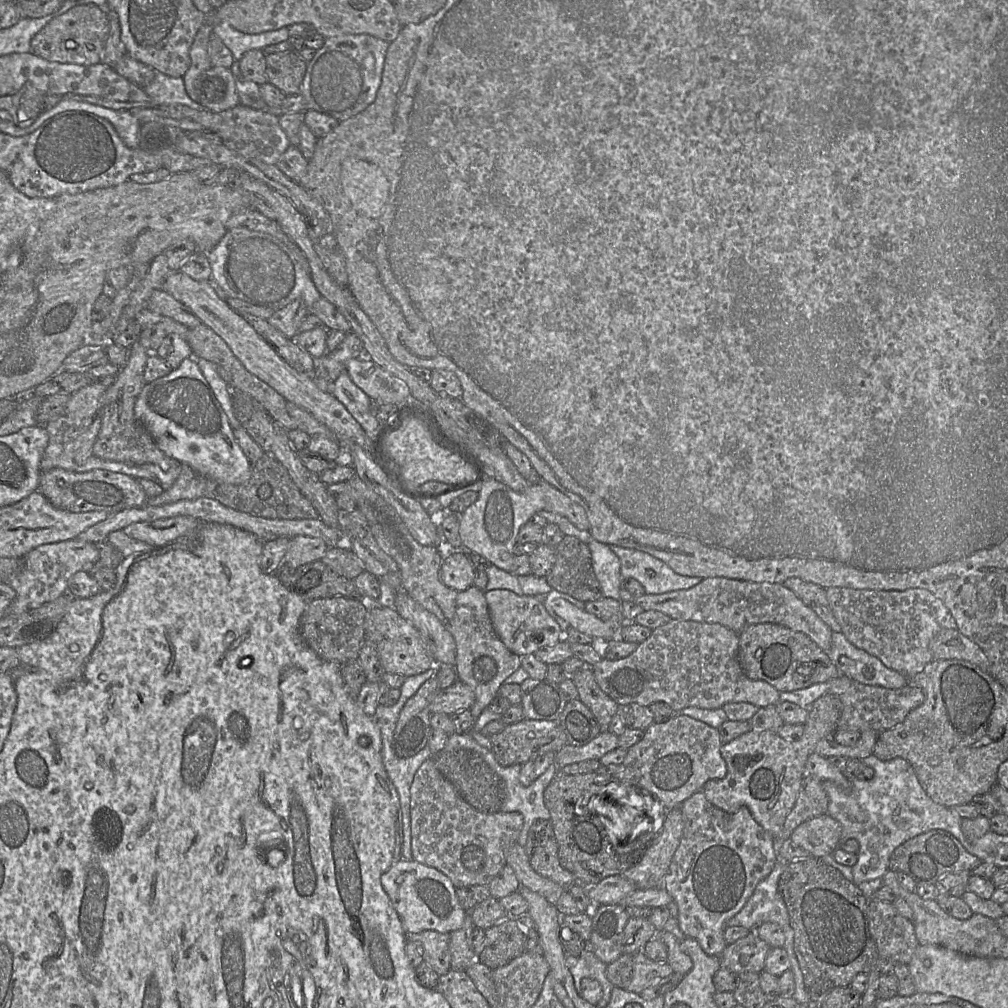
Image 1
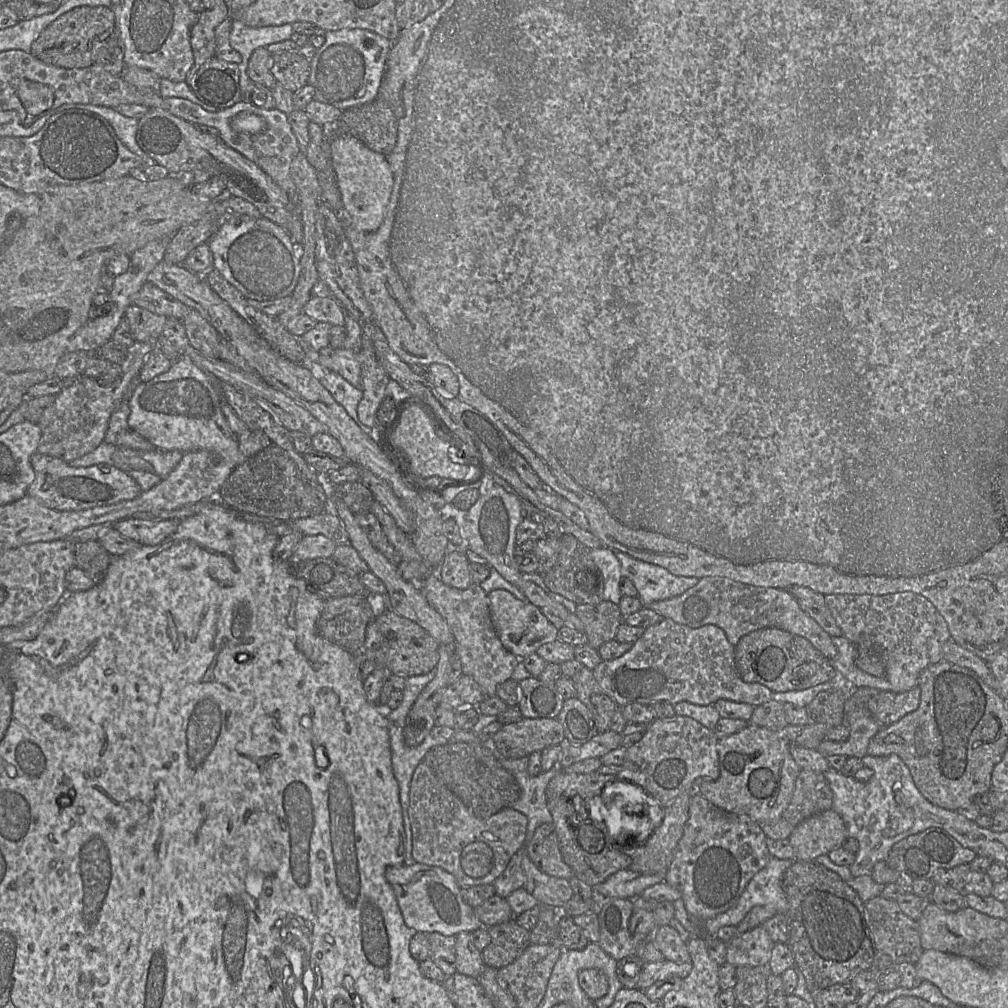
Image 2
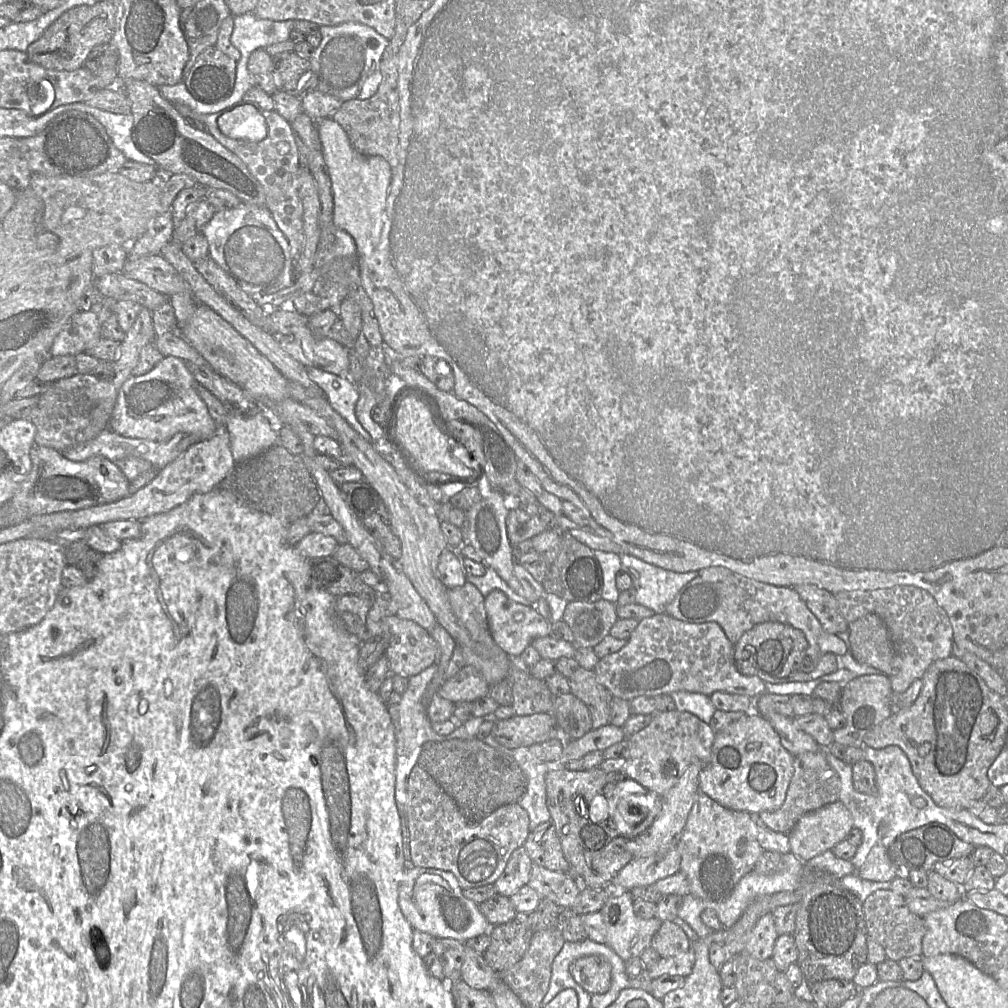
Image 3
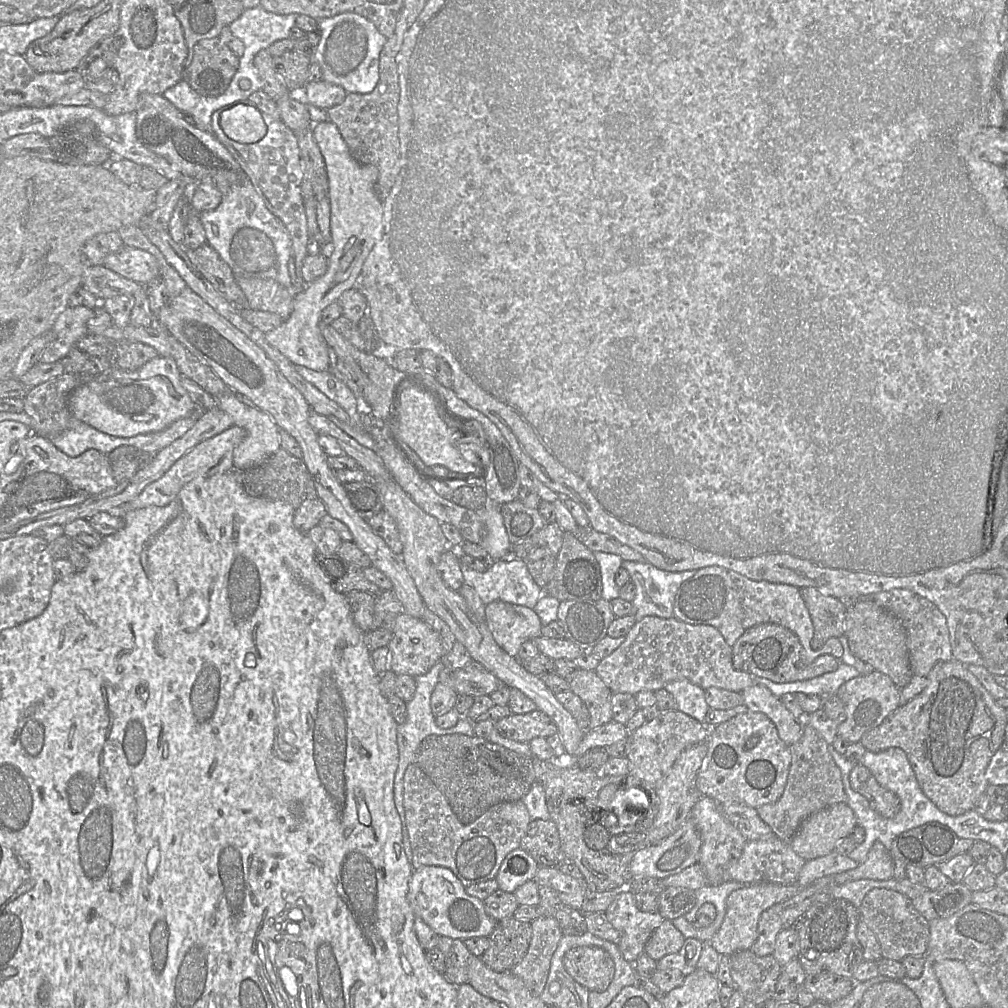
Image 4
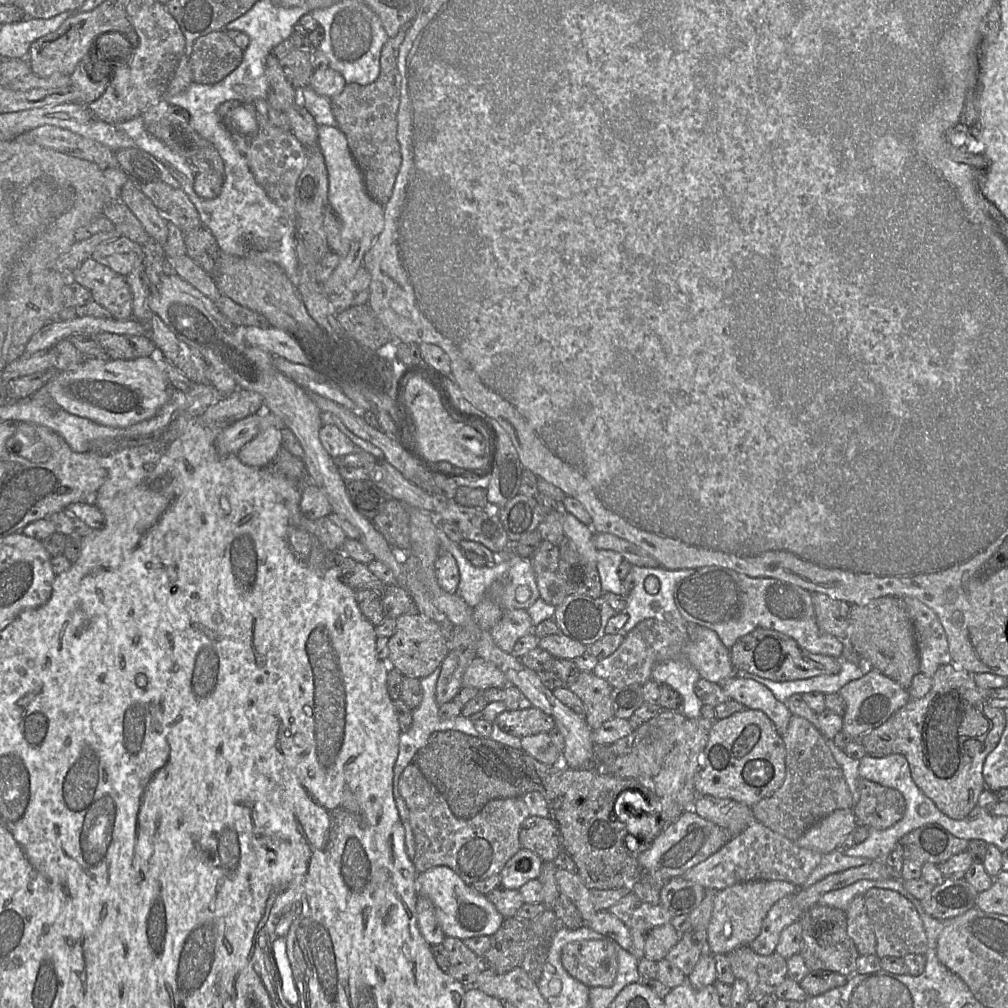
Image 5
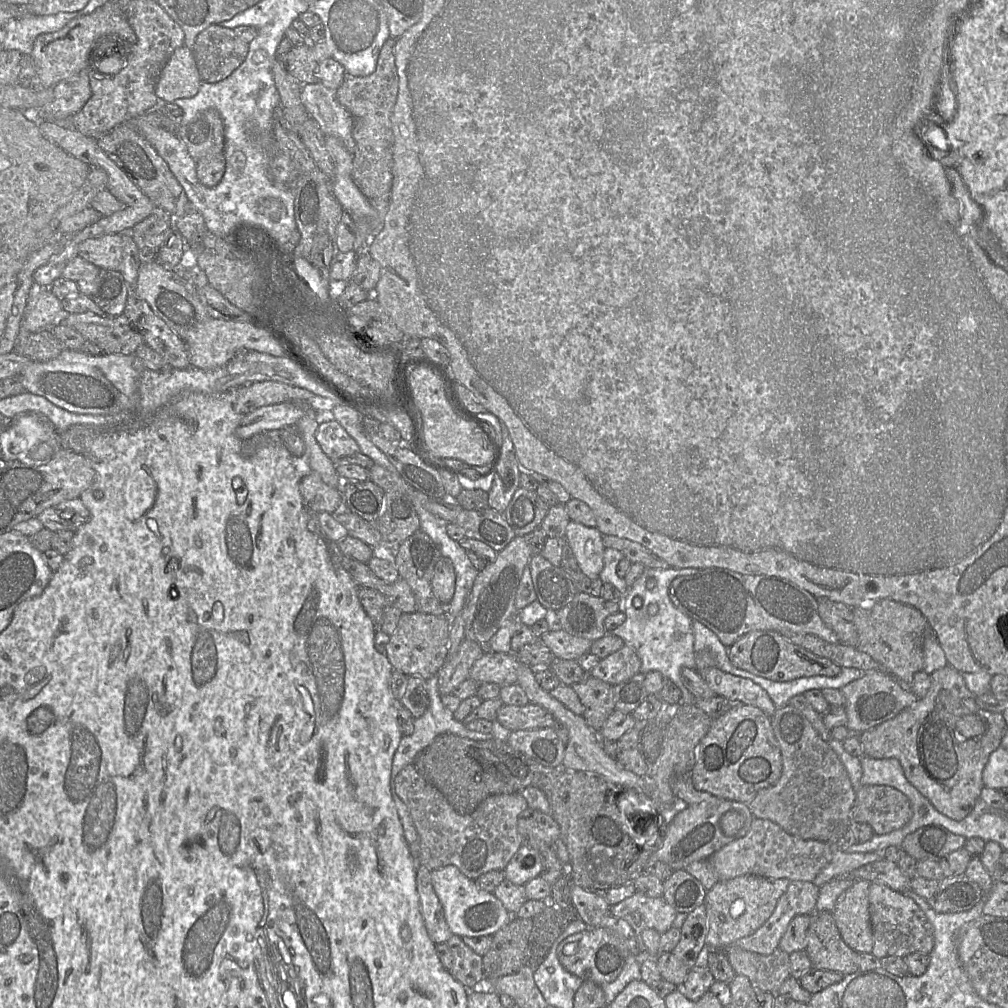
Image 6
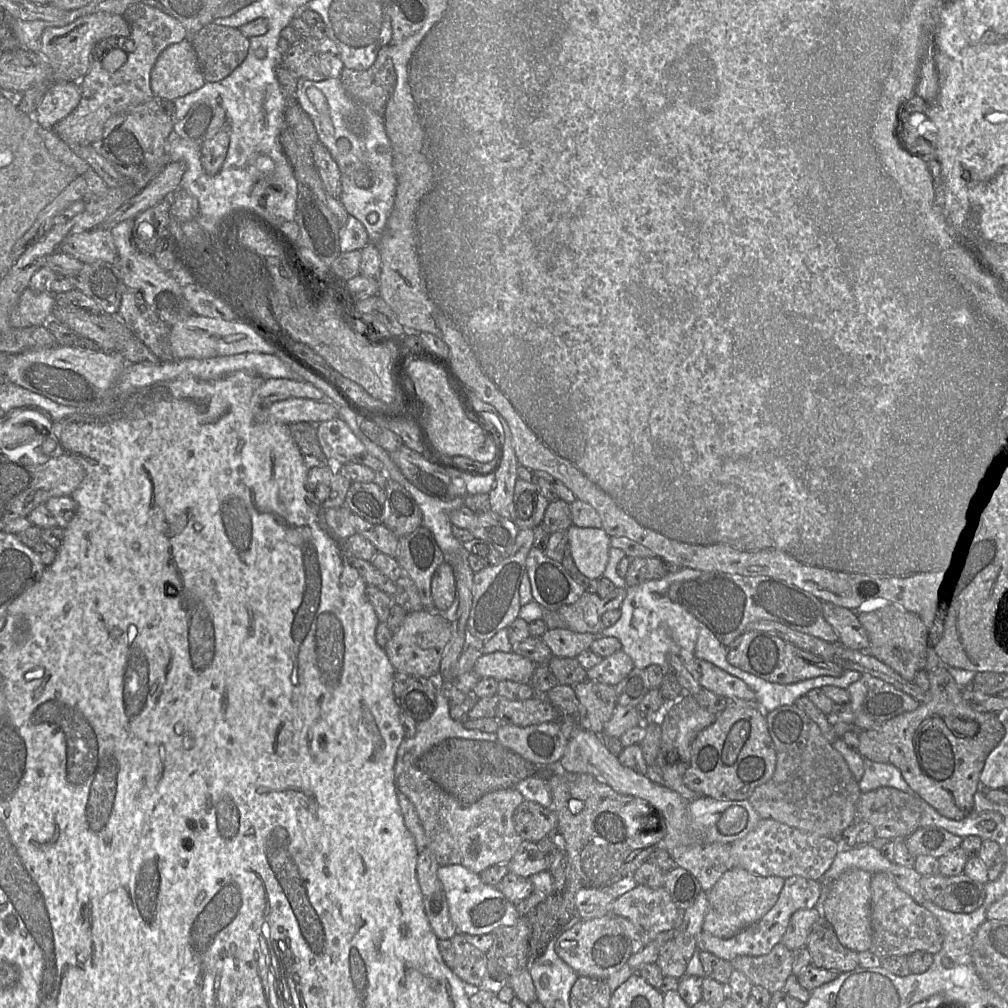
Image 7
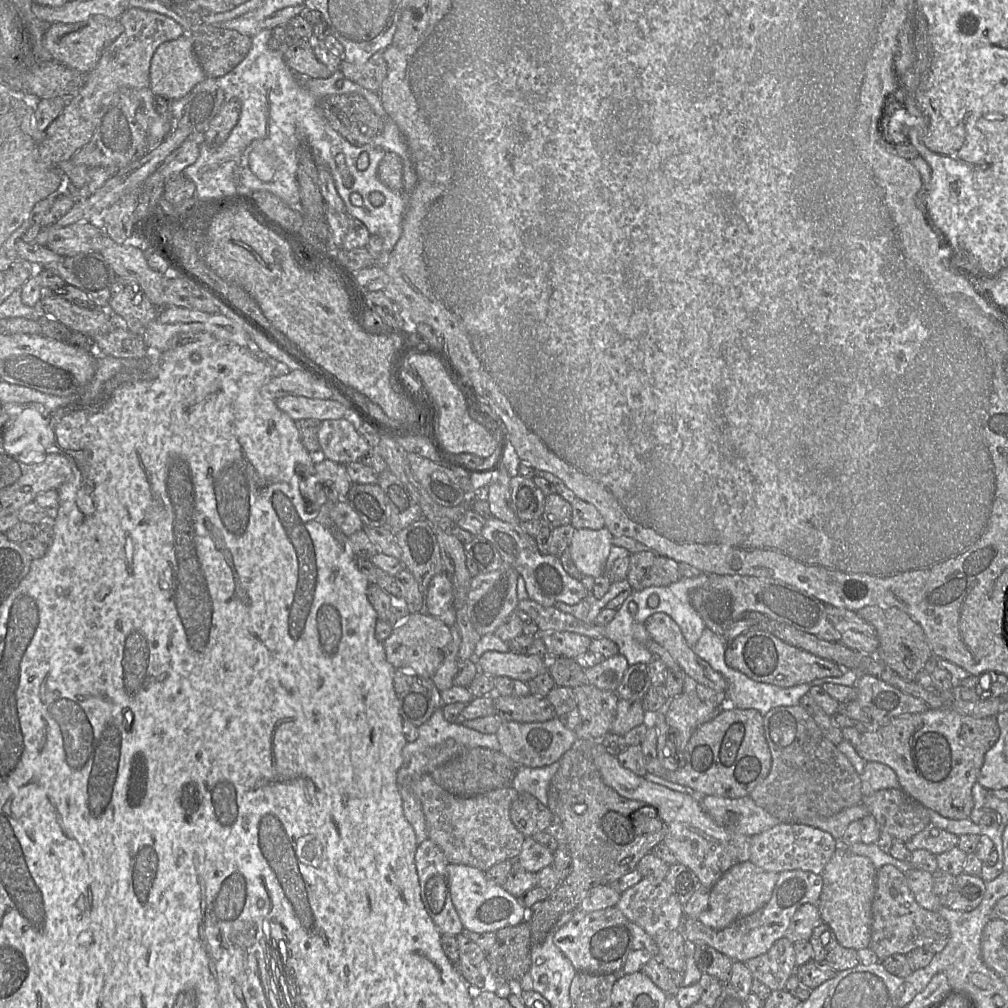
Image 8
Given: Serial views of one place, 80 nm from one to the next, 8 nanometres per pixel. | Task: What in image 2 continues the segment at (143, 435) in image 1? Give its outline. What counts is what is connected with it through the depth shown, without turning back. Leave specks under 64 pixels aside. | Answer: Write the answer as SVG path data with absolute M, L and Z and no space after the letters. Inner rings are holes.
M129 396L125 397L112 412L104 441L116 446L140 451L152 451L154 445L133 431L128 425L130 414Z

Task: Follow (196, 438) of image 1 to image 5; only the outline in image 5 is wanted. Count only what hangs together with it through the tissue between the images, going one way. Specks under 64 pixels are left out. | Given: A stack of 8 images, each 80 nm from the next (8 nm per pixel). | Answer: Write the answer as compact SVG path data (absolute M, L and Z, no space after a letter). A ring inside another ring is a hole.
M155 356L131 360L89 358L76 368L57 371L44 385L64 411L113 428L127 428L153 418L174 388L158 368Z

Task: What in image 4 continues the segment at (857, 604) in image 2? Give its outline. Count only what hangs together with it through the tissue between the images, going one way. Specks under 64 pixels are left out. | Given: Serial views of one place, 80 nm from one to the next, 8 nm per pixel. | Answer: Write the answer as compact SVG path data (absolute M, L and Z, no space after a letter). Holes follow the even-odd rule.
M907 589L879 592L856 600L872 601L900 620L906 631L912 675L926 677L938 662L953 659L946 618L929 600Z

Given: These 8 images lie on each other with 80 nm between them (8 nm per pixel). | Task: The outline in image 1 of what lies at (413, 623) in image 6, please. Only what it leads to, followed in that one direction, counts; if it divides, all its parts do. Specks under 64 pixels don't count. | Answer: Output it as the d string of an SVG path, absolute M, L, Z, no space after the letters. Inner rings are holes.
M380 607L368 611L365 639L375 644L385 672L409 677L422 674L435 666L435 659L426 648L420 632L401 617L394 608Z

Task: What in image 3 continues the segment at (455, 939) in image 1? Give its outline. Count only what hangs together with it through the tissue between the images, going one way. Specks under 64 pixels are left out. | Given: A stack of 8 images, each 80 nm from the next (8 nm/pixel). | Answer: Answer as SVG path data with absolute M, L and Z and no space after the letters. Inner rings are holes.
M465 945L461 979L474 989L489 991L499 981L499 973L485 962L483 953Z

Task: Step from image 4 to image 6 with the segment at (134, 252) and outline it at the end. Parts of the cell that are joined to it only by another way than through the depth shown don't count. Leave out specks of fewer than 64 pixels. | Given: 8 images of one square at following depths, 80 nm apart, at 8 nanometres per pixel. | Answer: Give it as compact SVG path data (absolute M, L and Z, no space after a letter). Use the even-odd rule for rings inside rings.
M110 234L83 241L79 246L78 256L99 268L120 271L122 251L121 234Z

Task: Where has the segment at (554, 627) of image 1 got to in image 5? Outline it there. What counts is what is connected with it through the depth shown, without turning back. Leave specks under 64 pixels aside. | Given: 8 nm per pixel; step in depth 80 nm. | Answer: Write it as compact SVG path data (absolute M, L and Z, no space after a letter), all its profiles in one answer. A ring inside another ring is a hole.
M526 609L504 610L500 620L490 630L496 645L507 653L513 653L518 639L533 631L534 625Z

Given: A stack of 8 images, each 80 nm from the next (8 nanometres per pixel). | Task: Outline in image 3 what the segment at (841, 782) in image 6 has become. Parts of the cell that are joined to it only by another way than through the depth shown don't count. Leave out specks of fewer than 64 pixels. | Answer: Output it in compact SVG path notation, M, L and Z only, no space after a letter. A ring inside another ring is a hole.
M825 749L795 756L793 766L793 776L782 806L775 811L759 813L765 826L778 833L788 834L800 817L839 800L840 780L827 762Z

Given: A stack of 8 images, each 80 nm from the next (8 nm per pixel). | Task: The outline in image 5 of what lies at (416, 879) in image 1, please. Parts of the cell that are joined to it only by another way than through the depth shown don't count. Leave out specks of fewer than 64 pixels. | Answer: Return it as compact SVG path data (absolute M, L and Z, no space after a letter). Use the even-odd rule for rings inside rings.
M435 866L417 873L418 895L424 895L432 902L437 921L449 937L463 940L475 936L492 936L505 919L485 895L475 892L448 866Z

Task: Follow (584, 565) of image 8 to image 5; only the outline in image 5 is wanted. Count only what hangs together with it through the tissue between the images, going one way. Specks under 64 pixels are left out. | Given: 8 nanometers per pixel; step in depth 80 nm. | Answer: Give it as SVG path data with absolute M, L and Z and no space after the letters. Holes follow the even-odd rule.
M563 512L563 530L567 538L573 541L581 557L588 565L597 566L598 550L593 544L592 528L579 521L574 515Z

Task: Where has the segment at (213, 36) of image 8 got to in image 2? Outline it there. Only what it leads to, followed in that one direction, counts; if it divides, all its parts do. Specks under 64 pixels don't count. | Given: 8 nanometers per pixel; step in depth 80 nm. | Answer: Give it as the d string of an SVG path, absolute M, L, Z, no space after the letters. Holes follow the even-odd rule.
M216 56L200 67L189 87L199 101L221 110L242 100L238 64Z

